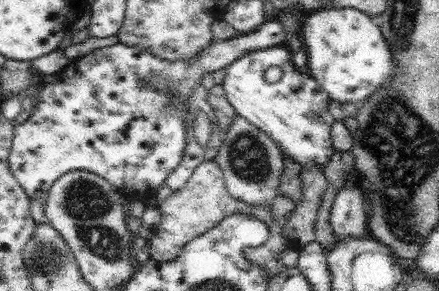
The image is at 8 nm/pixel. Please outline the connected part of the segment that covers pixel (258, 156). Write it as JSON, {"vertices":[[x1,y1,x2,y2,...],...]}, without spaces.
{"vertices":[[238,114,223,136,215,161,224,175,229,193,238,201,253,207,270,206,272,200,280,193,279,182,285,166,282,151,267,133]]}

